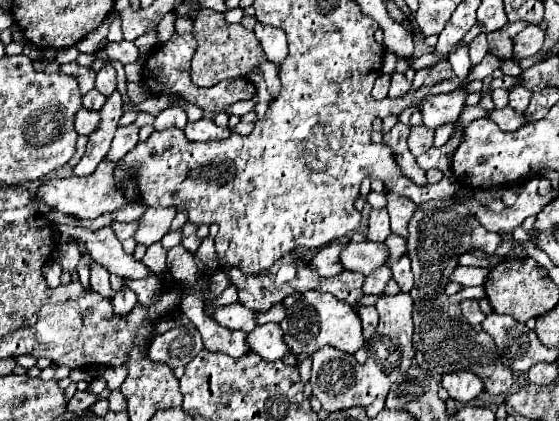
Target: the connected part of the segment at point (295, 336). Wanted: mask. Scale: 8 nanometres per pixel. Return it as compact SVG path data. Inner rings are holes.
M320 291L302 293L302 297L290 309L286 309L286 319L280 323L280 327L284 331L284 343L294 355L312 355L324 345L332 345L344 353L356 353L358 349L364 347L358 313L330 293Z

